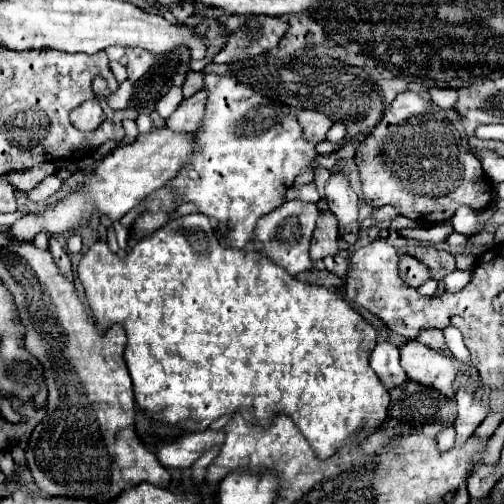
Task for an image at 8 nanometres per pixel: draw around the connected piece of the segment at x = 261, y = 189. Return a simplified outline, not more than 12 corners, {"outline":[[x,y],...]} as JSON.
{"outline":[[236,77],[210,95],[194,159],[144,199],[130,245],[174,201],[254,239],[320,157],[296,109]]}

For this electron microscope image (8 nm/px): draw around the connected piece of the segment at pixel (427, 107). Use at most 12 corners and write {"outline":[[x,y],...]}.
{"outline":[[396,95],[360,143],[364,199],[418,223],[494,183],[450,113]]}

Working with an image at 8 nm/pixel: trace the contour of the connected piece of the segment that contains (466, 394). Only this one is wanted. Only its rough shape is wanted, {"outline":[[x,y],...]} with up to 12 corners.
{"outline":[[468,387],[456,391],[456,443],[464,443],[486,417]]}

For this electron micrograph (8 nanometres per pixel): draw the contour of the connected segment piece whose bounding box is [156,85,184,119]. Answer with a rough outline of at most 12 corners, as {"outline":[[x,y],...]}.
{"outline":[[172,85],[156,103],[156,113],[168,119],[182,103],[182,87]]}

